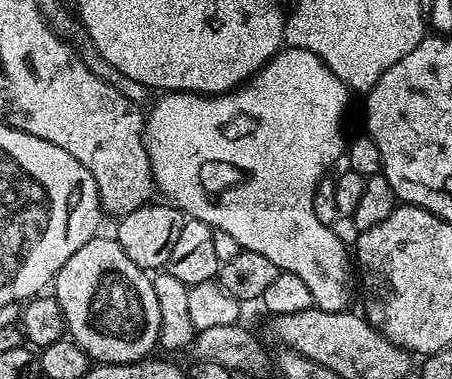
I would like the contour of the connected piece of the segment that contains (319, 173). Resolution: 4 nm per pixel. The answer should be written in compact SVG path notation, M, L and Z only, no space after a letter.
M283 46L275 58L269 59L249 81L235 90L227 91L224 95L193 95L190 91L168 91L159 94L158 100L151 105L150 112L147 110L144 115L146 150L150 153L150 168L154 174L157 194L169 206L178 208L183 216L199 219L207 223L209 227L213 227L215 231L228 233L229 236L236 239L243 251L260 253L264 257L268 257L268 261L272 261L272 265L276 265L279 272L292 271L298 274L304 281L304 285L308 285L309 291L312 292L314 306L328 313L336 313L351 306L350 275L352 279L352 267L351 264L350 267L346 264L346 255L348 259L347 244L340 242L334 230L327 224L316 219L316 213L312 207L312 197L316 193L319 181L327 178L329 171L326 170L341 155L343 158L344 152L347 150L347 140L345 138L342 140L342 114L346 111L346 95L348 96L348 89L342 84L340 77L333 75L322 64L320 57L316 57L316 53L299 47Z

